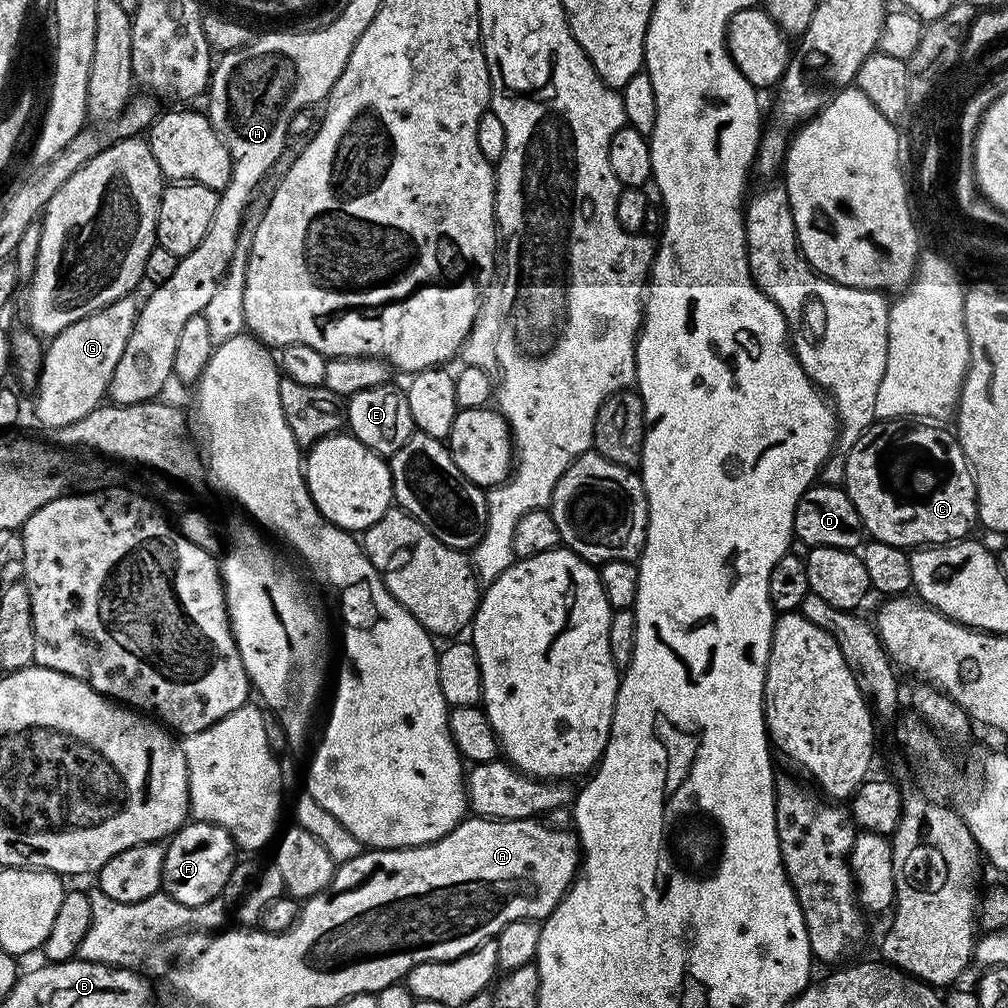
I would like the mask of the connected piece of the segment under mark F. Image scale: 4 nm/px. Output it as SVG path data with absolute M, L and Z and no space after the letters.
M193 819L173 832L164 849L162 891L182 906L202 906L219 901L238 863L238 847L220 825Z

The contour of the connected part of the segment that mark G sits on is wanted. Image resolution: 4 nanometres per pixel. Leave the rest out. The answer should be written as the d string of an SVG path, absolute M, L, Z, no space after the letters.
M129 294L110 302L102 310L66 326L47 341L44 362L38 373L36 388L36 420L45 424L48 430L70 426L78 418L86 418L90 410L99 408L108 396L110 378L114 376L114 366L130 342L130 334L136 325L138 300Z

